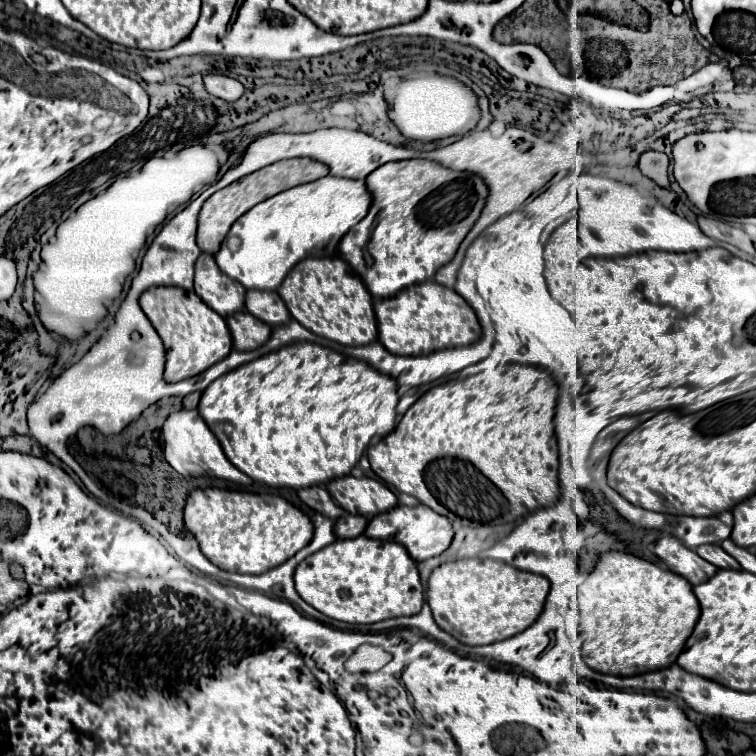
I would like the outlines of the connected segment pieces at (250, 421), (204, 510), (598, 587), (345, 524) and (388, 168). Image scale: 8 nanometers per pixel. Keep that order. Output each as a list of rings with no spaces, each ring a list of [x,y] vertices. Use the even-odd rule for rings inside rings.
[[[296,342],[214,380],[202,392],[198,412],[238,470],[270,486],[302,488],[350,474],[370,440],[394,430],[398,398],[398,384],[392,376],[384,376],[362,360],[342,356],[320,344]]]
[[[216,488],[190,492],[184,508],[184,524],[196,536],[200,550],[212,564],[238,574],[262,574],[280,566],[302,550],[314,534],[310,518],[280,496],[224,492]]]
[[[606,552],[576,594],[584,662],[602,674],[634,676],[676,662],[692,634],[700,606],[682,576],[626,552]]]
[[[344,514],[340,516],[340,520],[334,522],[334,532],[338,538],[356,538],[360,534],[364,534],[368,520],[364,516],[358,514]]]
[[[402,160],[384,164],[366,176],[366,188],[372,194],[370,212],[344,234],[338,244],[338,252],[340,258],[348,262],[364,280],[374,298],[388,298],[406,286],[426,282],[438,268],[448,264],[468,230],[478,220],[488,196],[488,188],[480,176],[448,170],[430,160]]]

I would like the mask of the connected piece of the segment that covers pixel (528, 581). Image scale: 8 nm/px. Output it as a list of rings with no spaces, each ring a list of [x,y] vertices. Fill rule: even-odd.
[[[468,558],[440,564],[428,580],[428,606],[436,624],[468,646],[482,646],[520,634],[540,616],[550,582],[490,558]]]

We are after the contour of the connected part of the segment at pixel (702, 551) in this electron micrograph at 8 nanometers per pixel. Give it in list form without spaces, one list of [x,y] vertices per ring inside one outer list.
[[[704,544],[696,550],[704,560],[708,560],[710,564],[714,564],[716,568],[730,568],[730,570],[740,570],[740,564],[722,550],[722,546],[718,544]]]

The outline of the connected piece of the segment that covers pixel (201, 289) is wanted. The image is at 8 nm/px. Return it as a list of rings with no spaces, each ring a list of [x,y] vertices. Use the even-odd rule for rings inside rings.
[[[202,254],[196,260],[194,292],[222,318],[244,308],[246,288],[236,280],[228,278],[226,274],[222,274],[210,254]]]

